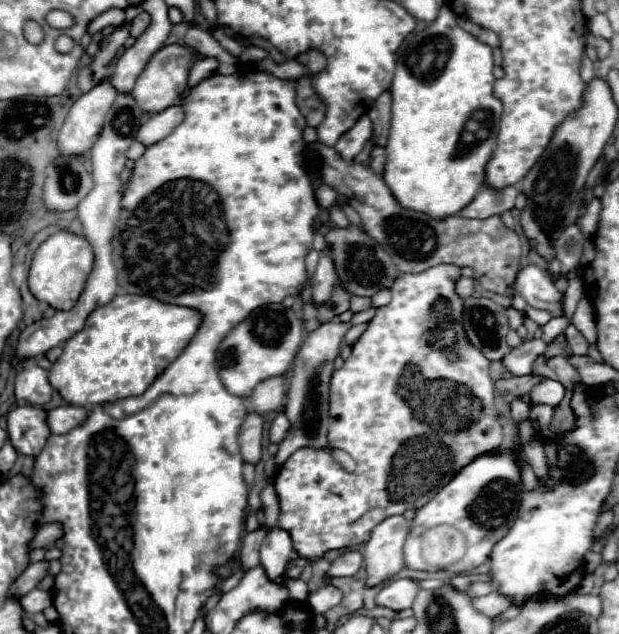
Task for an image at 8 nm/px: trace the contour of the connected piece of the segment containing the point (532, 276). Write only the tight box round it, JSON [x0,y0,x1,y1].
[514,264,562,316]

